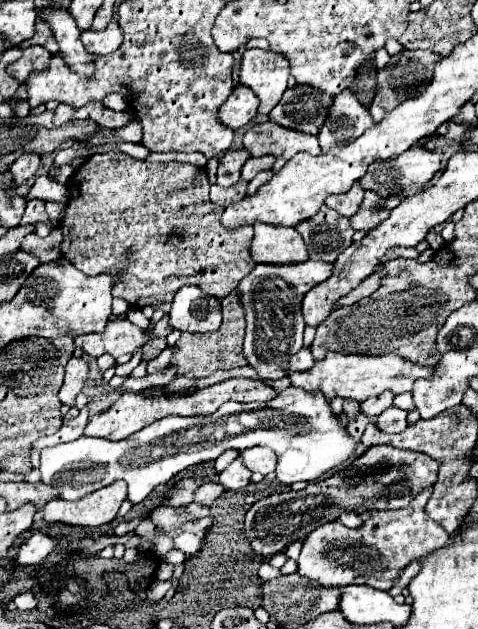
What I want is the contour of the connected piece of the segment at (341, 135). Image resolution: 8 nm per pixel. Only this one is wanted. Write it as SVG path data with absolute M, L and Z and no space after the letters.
M342 90L332 98L328 118L318 132L322 152L328 152L340 142L350 142L358 138L358 134L364 134L368 126L374 126L368 110L356 100L350 90Z

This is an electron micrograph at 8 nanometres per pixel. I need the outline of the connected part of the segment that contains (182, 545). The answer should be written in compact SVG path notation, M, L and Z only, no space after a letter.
M184 532L184 534L176 536L174 544L176 544L176 548L180 548L186 554L194 554L194 552L200 550L200 538L192 532Z

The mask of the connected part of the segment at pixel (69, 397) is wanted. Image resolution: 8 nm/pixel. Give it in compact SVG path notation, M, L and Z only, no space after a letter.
M72 357L65 366L64 384L58 392L58 398L62 404L72 406L76 394L82 390L84 382L88 378L88 364L84 358Z

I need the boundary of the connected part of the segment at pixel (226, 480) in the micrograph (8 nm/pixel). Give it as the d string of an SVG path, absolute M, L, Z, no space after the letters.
M234 460L224 472L220 472L220 484L226 490L240 490L250 482L252 472L244 468L244 464L240 460Z

